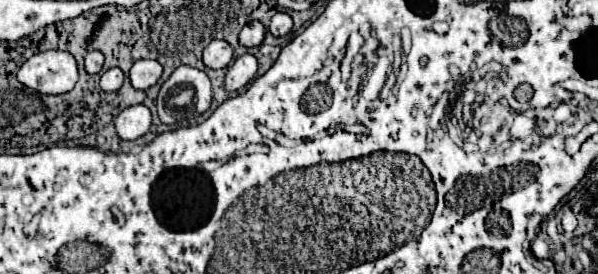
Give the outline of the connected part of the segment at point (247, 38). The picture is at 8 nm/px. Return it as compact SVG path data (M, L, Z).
M254 20L254 22L248 22L242 32L240 32L240 44L242 46L248 46L248 48L254 48L254 46L260 46L262 40L264 40L264 26Z

